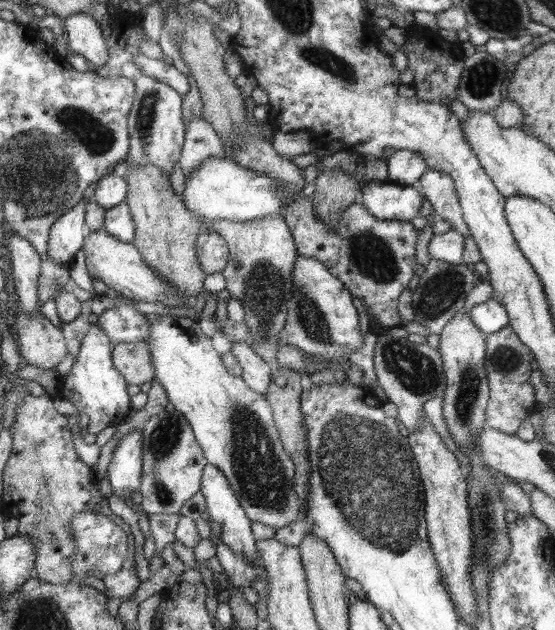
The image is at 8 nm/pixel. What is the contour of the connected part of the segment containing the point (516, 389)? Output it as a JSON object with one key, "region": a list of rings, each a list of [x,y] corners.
{"region":[[[509,326],[486,337],[485,352],[486,377],[489,383],[485,425],[514,435],[527,415],[530,415],[530,409],[536,401],[536,391],[530,385],[530,375],[533,372],[530,363],[535,360],[535,355]]]}

